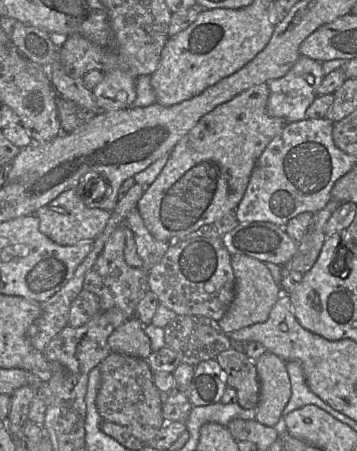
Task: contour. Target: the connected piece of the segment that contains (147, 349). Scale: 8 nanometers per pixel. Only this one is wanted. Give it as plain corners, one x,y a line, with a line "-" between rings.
136,317
118,326
108,337
111,353
122,353
147,360
151,352
150,338
144,332
144,325

